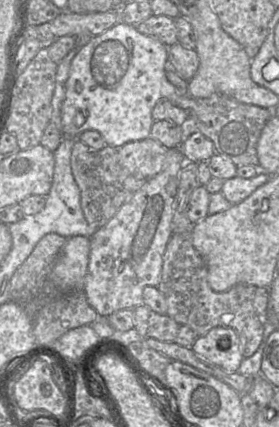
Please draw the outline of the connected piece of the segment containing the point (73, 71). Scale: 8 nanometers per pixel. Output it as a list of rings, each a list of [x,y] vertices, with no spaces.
[[[117,22],[78,50],[70,66],[61,108],[64,138],[78,139],[87,130],[101,134],[106,144],[119,148],[128,142],[150,137],[152,110],[161,99],[192,111],[193,98],[179,95],[167,80],[168,47],[156,38],[140,33],[134,25]]]

